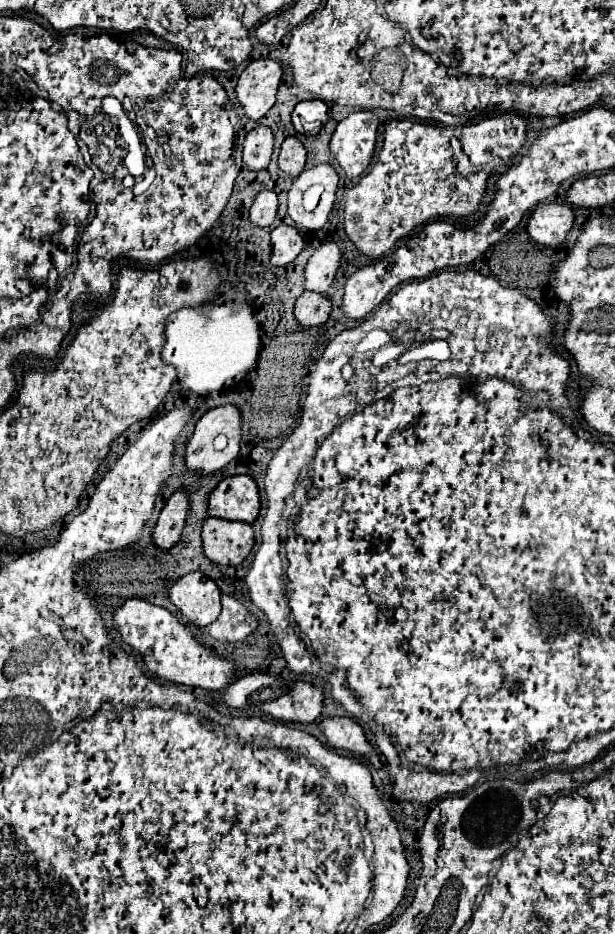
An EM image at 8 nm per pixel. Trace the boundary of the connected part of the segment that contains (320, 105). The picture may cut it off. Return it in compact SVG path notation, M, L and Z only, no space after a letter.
M322 100L298 102L292 112L292 124L298 133L305 134L328 121L328 107Z

